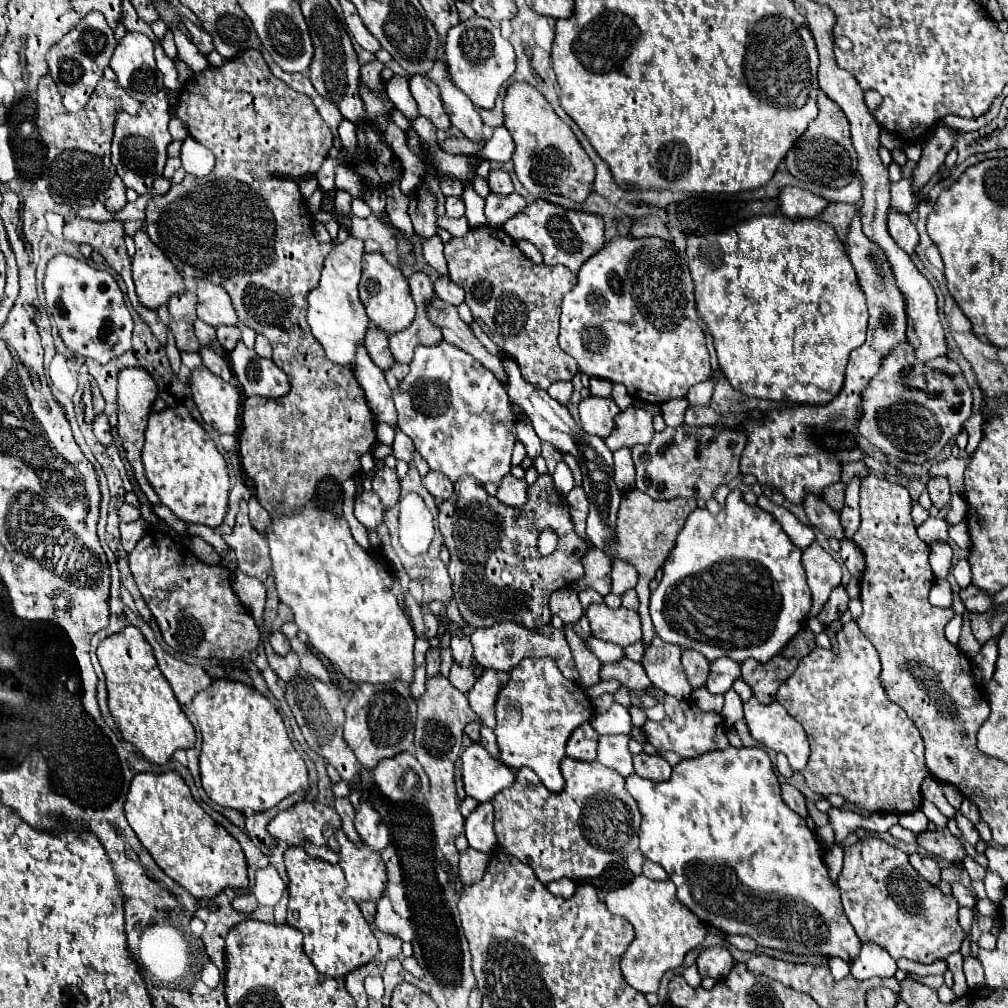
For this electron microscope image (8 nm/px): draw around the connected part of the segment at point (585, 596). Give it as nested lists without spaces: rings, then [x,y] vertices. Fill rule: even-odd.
[[[586,589],[586,591],[580,593],[580,603],[582,603],[584,611],[586,611],[588,605],[592,605],[592,603],[602,603],[602,599],[604,599],[604,597],[602,597],[598,591],[594,591],[594,589]]]

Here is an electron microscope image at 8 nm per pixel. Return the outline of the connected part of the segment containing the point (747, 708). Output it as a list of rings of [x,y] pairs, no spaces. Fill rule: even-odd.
[[[752,697],[750,701],[744,703],[744,715],[746,715],[746,723],[748,723],[748,729],[750,729],[752,737],[760,745],[764,745],[766,749],[772,749],[776,753],[784,753],[788,757],[792,769],[794,771],[802,771],[802,767],[808,761],[808,751],[810,751],[808,739],[804,735],[802,725],[794,717],[790,717],[788,711],[778,701],[770,703],[770,705],[764,705],[756,697]]]

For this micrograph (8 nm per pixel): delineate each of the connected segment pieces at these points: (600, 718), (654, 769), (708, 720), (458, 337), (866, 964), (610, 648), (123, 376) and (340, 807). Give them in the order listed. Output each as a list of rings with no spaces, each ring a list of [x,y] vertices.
[[[614,703],[610,707],[610,711],[602,713],[602,715],[594,715],[590,719],[592,727],[600,733],[600,735],[618,735],[624,733],[628,735],[632,731],[632,721],[630,721],[630,713],[628,709],[624,709],[620,703]]]
[[[646,753],[634,755],[634,767],[636,775],[652,781],[666,781],[670,779],[672,771],[672,767],[660,755],[646,755]]]
[[[670,695],[664,697],[666,717],[662,721],[646,721],[644,733],[648,737],[648,743],[652,743],[658,751],[674,751],[682,759],[696,757],[714,749],[726,749],[730,743],[726,739],[724,731],[724,719],[718,713],[706,713],[700,707],[696,707],[692,701],[678,701]]]
[[[432,299],[428,305],[428,317],[436,323],[436,327],[442,329],[442,335],[448,343],[464,349],[472,357],[476,357],[484,367],[488,367],[504,385],[508,383],[508,375],[504,371],[502,357],[492,355],[472,333],[472,329],[458,317],[456,307],[444,303],[442,299]]]
[[[862,943],[858,957],[850,963],[850,973],[858,981],[870,977],[894,977],[896,969],[896,961],[888,955],[888,951],[874,943]]]
[[[590,637],[586,643],[590,643],[590,647],[594,649],[596,657],[606,665],[606,663],[618,663],[622,657],[624,657],[624,649],[622,647],[616,647],[612,643],[604,643],[596,637]]]
[[[136,367],[136,369],[122,369],[120,371],[120,379],[118,379],[118,435],[120,441],[126,449],[126,457],[134,469],[136,481],[140,485],[140,489],[146,493],[148,501],[152,505],[160,505],[158,495],[154,493],[154,489],[150,487],[146,475],[144,475],[144,467],[142,467],[142,459],[140,459],[140,451],[142,451],[142,443],[144,443],[144,431],[146,431],[146,421],[148,421],[148,413],[152,411],[152,403],[158,397],[156,391],[156,381],[148,375],[148,371]]]
[[[336,797],[334,799],[334,809],[342,817],[342,829],[348,835],[348,839],[352,839],[352,843],[360,843],[360,837],[354,829],[354,807],[352,807],[350,799],[348,797]]]

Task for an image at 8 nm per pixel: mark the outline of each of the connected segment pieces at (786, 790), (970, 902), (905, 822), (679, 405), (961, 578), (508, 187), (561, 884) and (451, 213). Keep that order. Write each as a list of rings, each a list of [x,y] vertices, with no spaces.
[[[782,785],[782,797],[784,797],[784,803],[786,803],[790,809],[794,809],[802,819],[808,817],[806,799],[804,799],[804,795],[802,795],[798,789],[794,789],[792,785]]]
[[[954,883],[952,885],[952,893],[954,893],[954,897],[956,897],[956,901],[962,905],[962,907],[974,907],[976,905],[976,895],[970,891],[970,889],[966,889],[964,885],[960,885],[960,883]]]
[[[916,809],[916,811],[912,811],[912,813],[900,815],[898,821],[900,821],[900,825],[902,825],[904,829],[910,829],[910,831],[914,831],[914,833],[924,833],[924,831],[926,831],[926,825],[928,825],[928,817],[926,817],[920,809]]]
[[[672,399],[668,403],[662,403],[660,409],[662,409],[664,423],[668,427],[680,427],[680,425],[684,425],[684,411],[686,411],[686,407],[688,407],[686,399]]]
[[[960,559],[960,561],[954,565],[952,573],[954,573],[954,577],[956,577],[956,583],[958,583],[962,589],[970,585],[972,575],[970,575],[970,571],[968,571],[968,561],[966,561],[966,559]]]
[[[504,169],[490,171],[488,185],[490,185],[490,191],[496,193],[496,195],[506,195],[506,193],[512,193],[512,191],[514,191],[512,179],[510,179],[510,175],[508,175]]]
[[[558,879],[558,881],[548,883],[546,889],[548,889],[552,895],[558,895],[558,897],[572,897],[574,891],[576,891],[576,883],[574,883],[572,879]]]
[[[446,197],[446,215],[448,217],[462,217],[464,215],[464,203],[456,197]]]

